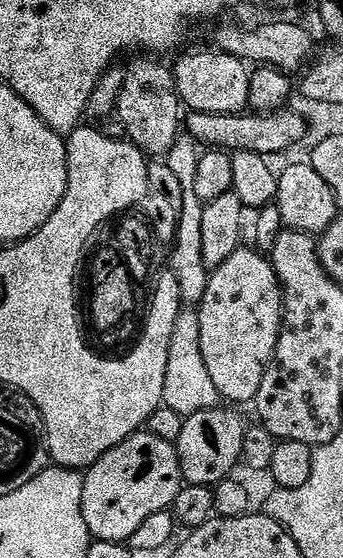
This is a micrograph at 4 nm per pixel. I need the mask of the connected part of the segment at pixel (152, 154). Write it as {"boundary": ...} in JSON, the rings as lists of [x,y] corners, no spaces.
{"boundary":[[[150,54],[133,57],[130,68],[125,69],[124,90],[120,90],[116,120],[126,127],[125,139],[135,144],[150,158],[162,158],[172,150],[180,135],[180,101],[174,74],[169,63],[161,64],[161,59]]]}

